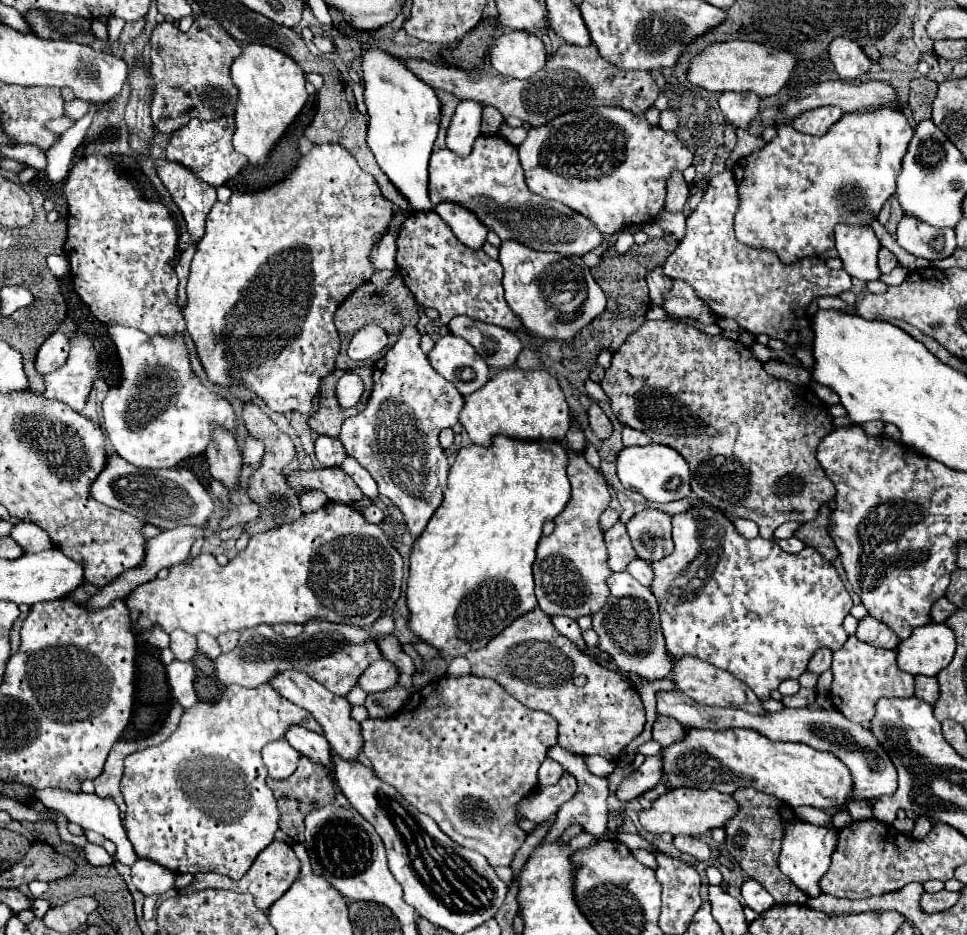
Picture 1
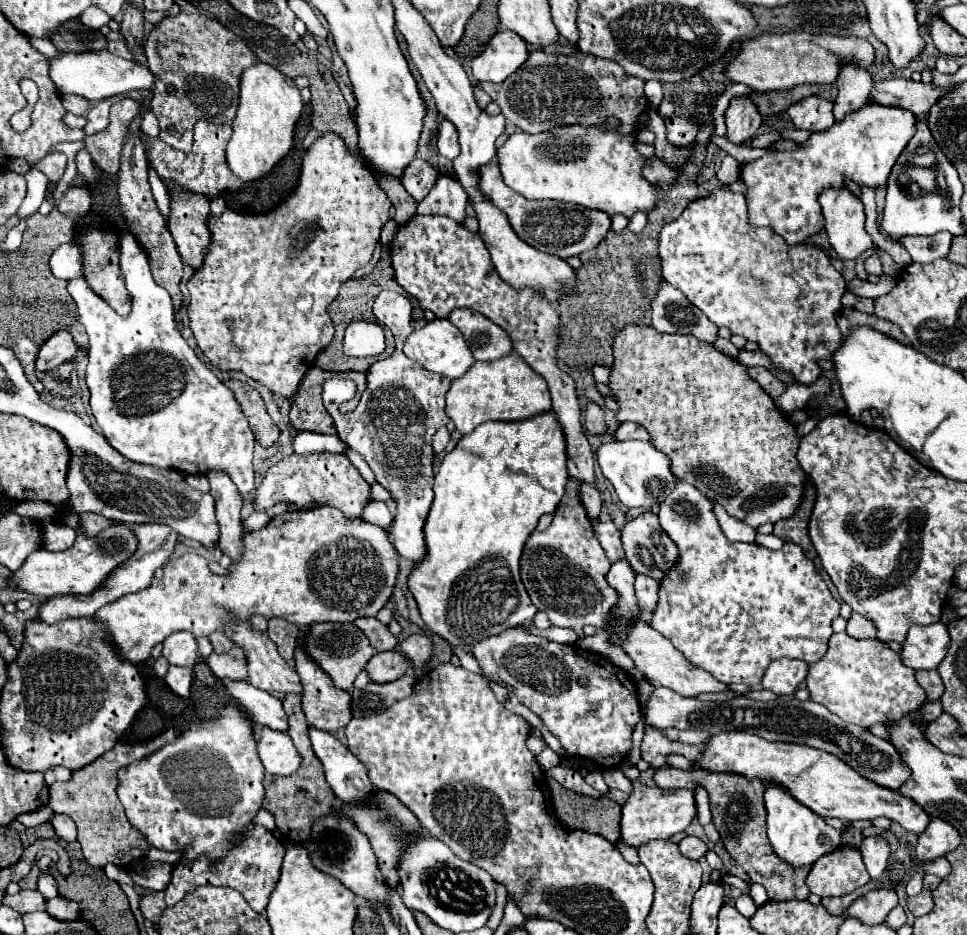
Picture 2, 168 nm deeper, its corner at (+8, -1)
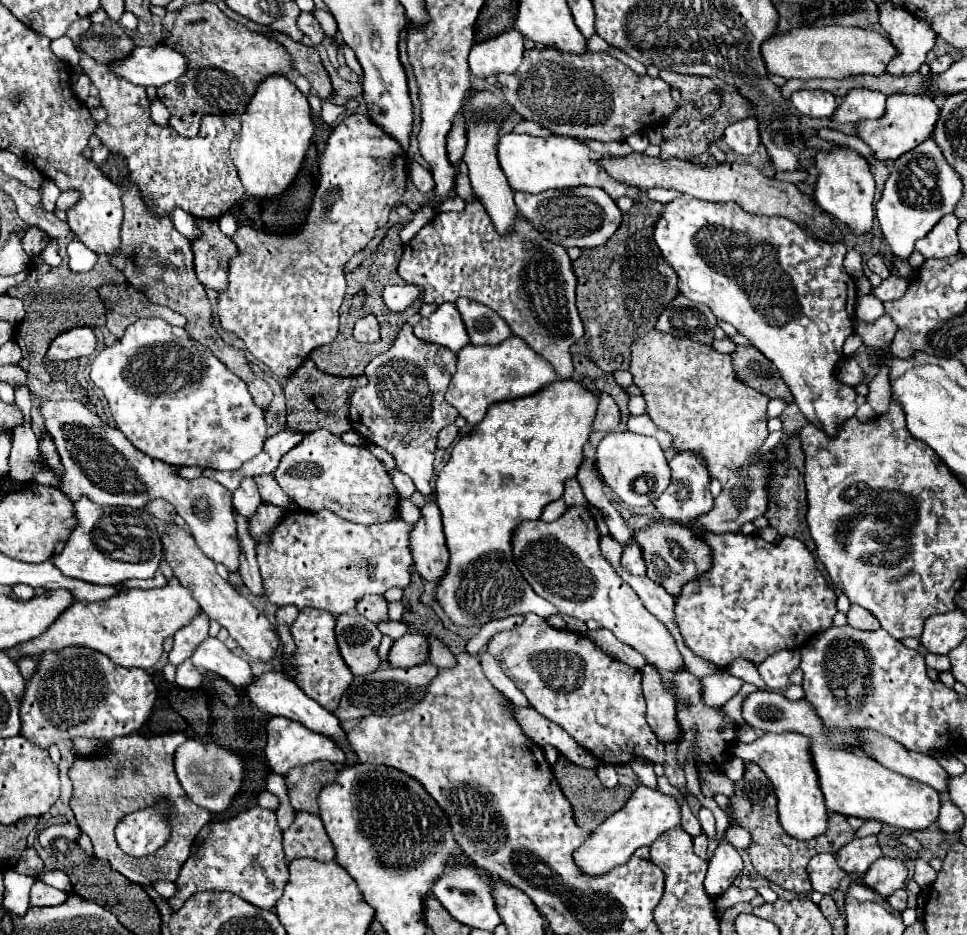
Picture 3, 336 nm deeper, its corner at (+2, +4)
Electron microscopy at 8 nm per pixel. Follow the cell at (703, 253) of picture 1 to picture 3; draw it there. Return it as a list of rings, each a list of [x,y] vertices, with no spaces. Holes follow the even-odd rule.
[[[677,198],[669,204],[665,204],[665,210],[659,218],[659,222],[655,224],[655,242],[665,258],[665,262],[677,272],[679,276],[679,292],[685,294],[687,298],[695,300],[695,302],[701,302],[701,304],[707,304],[711,308],[711,312],[719,318],[719,320],[725,320],[729,324],[733,324],[739,334],[743,334],[745,338],[751,340],[751,344],[761,350],[779,370],[781,378],[785,380],[785,384],[789,386],[795,402],[799,404],[799,410],[805,414],[805,418],[819,426],[821,430],[825,430],[827,434],[835,434],[837,428],[851,416],[855,416],[855,410],[857,410],[857,402],[855,402],[855,396],[857,392],[851,388],[851,386],[845,386],[841,384],[837,378],[835,378],[835,368],[837,364],[841,362],[843,354],[841,354],[841,348],[845,344],[845,340],[853,334],[853,328],[855,328],[855,322],[853,322],[853,316],[855,316],[855,302],[857,302],[857,284],[853,282],[853,278],[845,272],[843,268],[843,258],[845,258],[845,246],[841,242],[835,242],[835,244],[827,244],[823,240],[817,240],[813,236],[809,236],[805,230],[801,230],[795,222],[791,222],[789,218],[781,218],[781,216],[757,216],[757,214],[749,214],[741,208],[735,206],[735,202],[709,202],[709,200],[697,200],[697,198]]]

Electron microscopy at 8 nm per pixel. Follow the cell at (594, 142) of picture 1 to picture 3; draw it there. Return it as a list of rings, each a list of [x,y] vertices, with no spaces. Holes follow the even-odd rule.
[[[503,134],[499,138],[497,156],[501,170],[505,172],[511,190],[523,190],[529,194],[539,194],[545,190],[557,190],[557,188],[573,188],[573,186],[597,186],[603,188],[613,200],[619,200],[623,196],[629,196],[631,200],[641,198],[641,190],[635,186],[629,186],[625,182],[617,182],[615,178],[609,178],[605,174],[605,168],[601,166],[603,156],[597,156],[589,150],[581,140],[577,138],[565,138],[565,136],[529,136],[529,134]]]

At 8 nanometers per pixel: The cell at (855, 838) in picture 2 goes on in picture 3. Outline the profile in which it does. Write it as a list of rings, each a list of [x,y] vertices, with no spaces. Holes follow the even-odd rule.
[[[753,762],[745,764],[743,778],[733,786],[735,786],[735,794],[729,798],[729,802],[733,802],[733,818],[737,818],[737,826],[741,826],[751,834],[751,846],[747,848],[747,854],[753,862],[755,872],[783,890],[789,890],[795,894],[811,894],[813,888],[807,874],[809,858],[823,852],[841,850],[855,838],[855,830],[845,822],[841,814],[829,814],[829,830],[823,836],[811,842],[797,842],[795,838],[787,836],[781,830],[777,820],[777,798],[773,794],[773,786],[765,776],[765,772],[759,770],[757,764]]]

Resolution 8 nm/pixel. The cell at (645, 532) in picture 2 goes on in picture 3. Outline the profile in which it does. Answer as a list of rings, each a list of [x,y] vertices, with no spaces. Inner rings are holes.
[[[657,520],[651,522],[649,526],[641,528],[639,532],[635,532],[633,540],[641,546],[645,564],[647,564],[647,576],[661,584],[669,594],[677,596],[681,586],[687,580],[693,580],[697,576],[701,576],[703,572],[707,572],[711,568],[711,550],[709,546],[705,546],[701,540],[693,538],[691,530],[667,520]]]

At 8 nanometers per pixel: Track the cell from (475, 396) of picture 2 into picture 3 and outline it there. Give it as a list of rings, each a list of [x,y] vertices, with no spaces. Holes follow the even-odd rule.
[[[511,336],[499,346],[467,344],[457,354],[457,372],[451,378],[445,398],[469,424],[479,424],[491,404],[533,396],[555,380],[557,374],[553,366],[545,362],[543,356],[533,352],[521,338]]]

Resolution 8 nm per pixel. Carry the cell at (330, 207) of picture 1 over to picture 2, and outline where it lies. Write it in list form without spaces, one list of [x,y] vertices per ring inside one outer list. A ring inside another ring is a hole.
[[[323,133],[305,153],[303,157],[303,169],[301,169],[301,177],[299,177],[299,187],[289,195],[287,201],[283,201],[277,209],[269,211],[269,213],[263,213],[263,215],[241,215],[241,213],[235,213],[235,211],[225,211],[221,217],[211,217],[209,219],[209,227],[211,227],[211,233],[213,233],[213,243],[211,243],[211,251],[207,253],[207,259],[203,261],[203,267],[193,275],[193,279],[189,281],[189,295],[191,295],[191,305],[189,305],[189,317],[191,317],[191,329],[193,329],[193,335],[201,347],[201,351],[205,353],[205,357],[215,365],[219,367],[221,371],[241,371],[245,375],[249,375],[251,379],[263,383],[271,393],[277,393],[285,399],[289,399],[305,371],[309,369],[309,365],[313,365],[317,353],[329,345],[329,341],[333,339],[333,323],[331,323],[331,317],[327,313],[329,305],[335,301],[337,293],[339,293],[339,287],[343,281],[351,279],[353,273],[367,265],[373,251],[375,251],[375,245],[379,241],[379,233],[385,225],[385,221],[389,219],[389,205],[391,201],[387,199],[387,193],[379,187],[377,183],[377,175],[373,173],[373,167],[363,159],[363,157],[357,157],[357,155],[351,155],[347,143],[343,141],[341,135],[335,135],[335,133]]]

